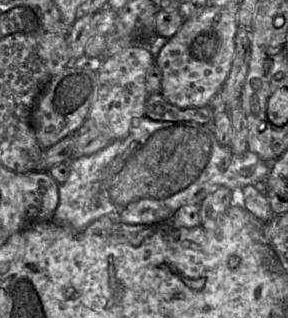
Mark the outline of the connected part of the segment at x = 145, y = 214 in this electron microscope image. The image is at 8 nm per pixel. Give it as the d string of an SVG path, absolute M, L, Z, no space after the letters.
M145 116L133 119L126 138L113 140L91 155L71 159L69 165L69 176L59 185L59 204L53 220L76 231L83 231L102 216L127 224L157 224L170 221L180 207L200 205L202 200L219 186L233 191L247 185L263 183L272 162L261 160L249 150L241 155L233 153L230 146L221 145L217 141L214 127L210 123L156 121Z

